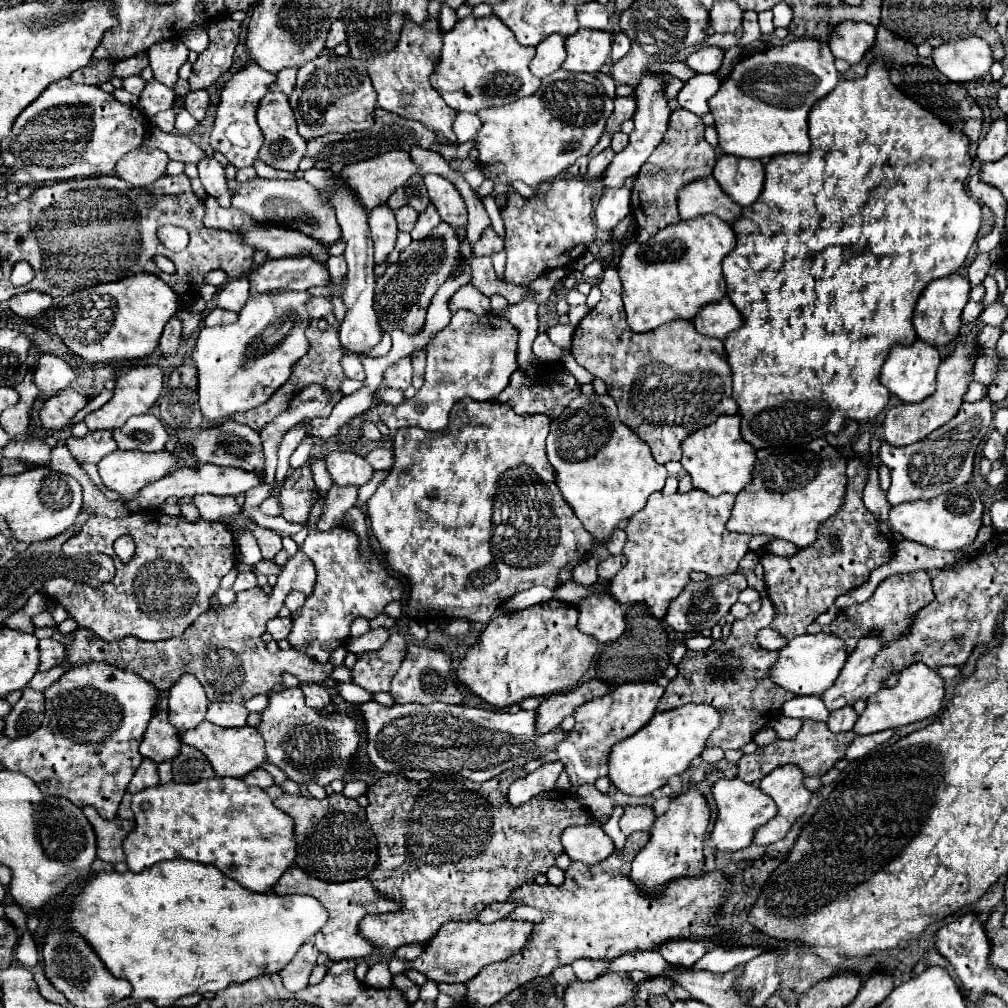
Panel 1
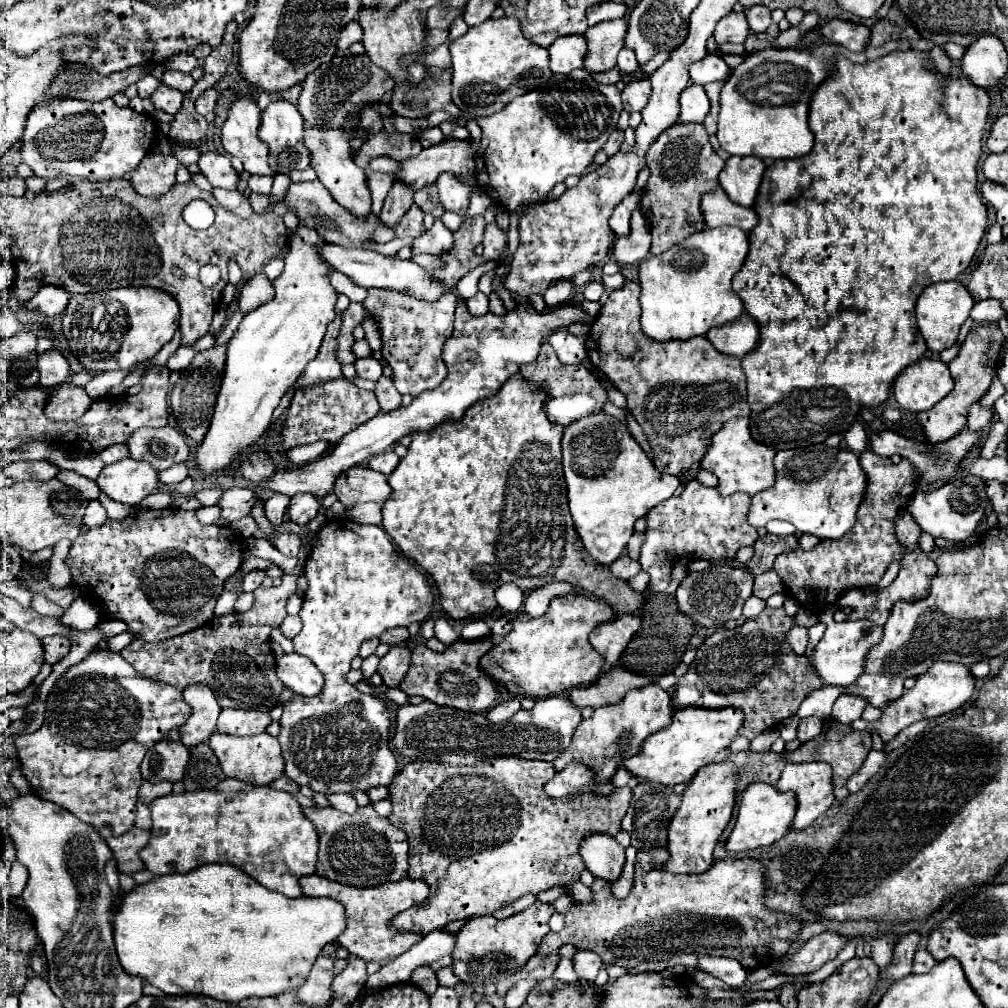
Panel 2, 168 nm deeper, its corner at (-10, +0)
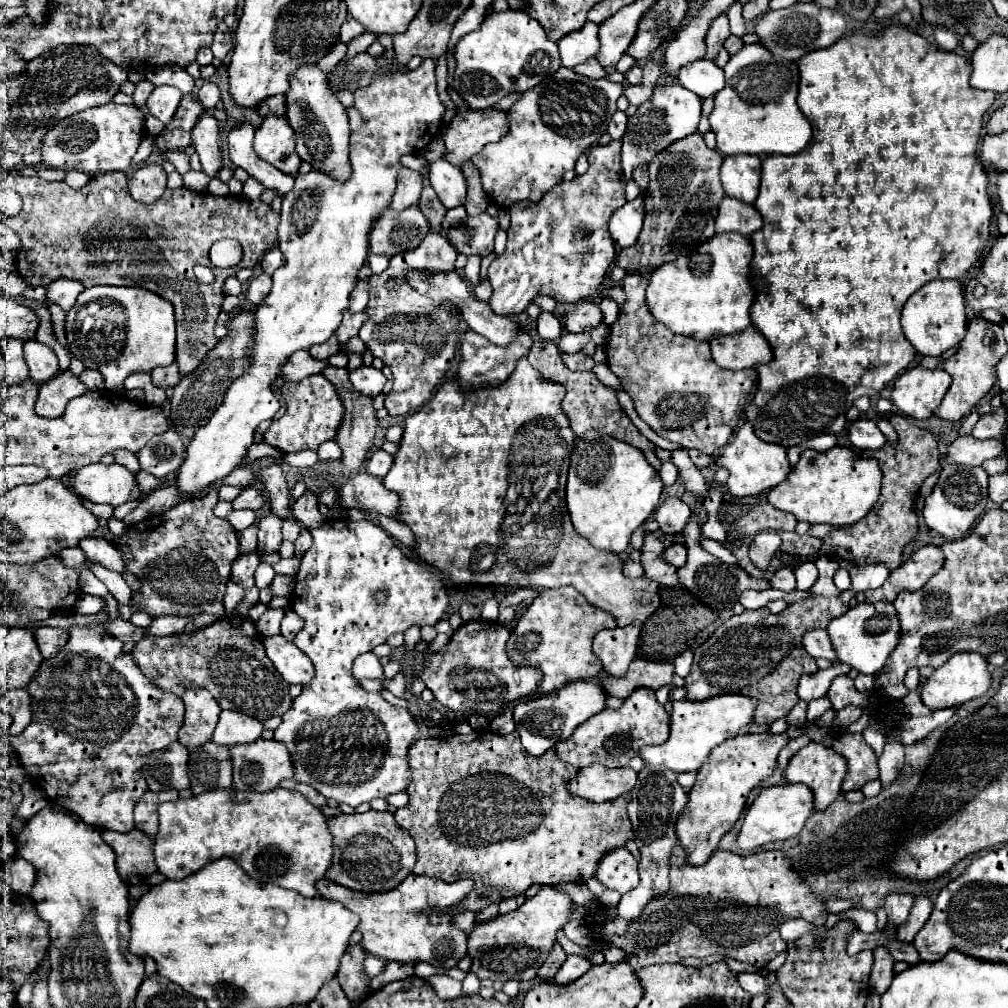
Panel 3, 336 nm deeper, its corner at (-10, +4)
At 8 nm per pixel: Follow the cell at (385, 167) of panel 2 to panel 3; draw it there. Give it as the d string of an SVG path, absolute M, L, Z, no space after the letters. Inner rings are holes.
M409 154L409 156L403 156L401 162L403 162L403 166L407 166L407 168L411 168L411 170L421 170L421 168L427 164L427 160L425 160L423 154Z

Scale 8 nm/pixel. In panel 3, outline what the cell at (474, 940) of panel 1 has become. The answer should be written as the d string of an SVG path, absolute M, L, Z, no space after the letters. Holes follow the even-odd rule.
M541 886L541 890L529 898L523 906L517 910L503 914L487 924L479 924L471 934L469 934L469 954L473 956L471 972L479 976L479 980L491 980L491 982L507 982L507 980L533 980L537 976L539 966L547 960L549 952L553 950L557 942L557 932L563 930L563 926L569 922L573 914L573 900L567 892L557 890L555 886Z

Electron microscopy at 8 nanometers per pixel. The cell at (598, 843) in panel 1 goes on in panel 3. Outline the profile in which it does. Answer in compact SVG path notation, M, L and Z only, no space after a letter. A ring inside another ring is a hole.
M617 848L603 856L597 868L597 880L619 894L629 892L631 888L639 886L639 872L637 872L637 860L633 854L625 848Z

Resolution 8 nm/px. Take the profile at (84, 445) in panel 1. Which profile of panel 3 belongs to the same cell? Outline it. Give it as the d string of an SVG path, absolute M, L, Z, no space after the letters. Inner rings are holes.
M117 450L113 456L115 456L115 462L117 462L117 464L129 468L131 472L137 474L137 472L141 470L141 468L139 468L139 460L137 460L135 454L131 454L131 452L127 452L127 450Z

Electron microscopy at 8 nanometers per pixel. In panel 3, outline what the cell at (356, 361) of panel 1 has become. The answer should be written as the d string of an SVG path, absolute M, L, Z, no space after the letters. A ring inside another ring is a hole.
M361 366L359 370L349 374L349 380L351 380L351 386L355 386L355 390L367 398L379 396L387 384L387 378L383 376L383 372L373 366Z

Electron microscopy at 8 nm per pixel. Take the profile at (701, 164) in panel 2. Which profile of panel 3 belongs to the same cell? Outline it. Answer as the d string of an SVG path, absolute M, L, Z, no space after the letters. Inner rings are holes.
M701 134L687 136L655 156L655 160L647 168L649 188L645 194L645 224L637 244L619 252L617 264L621 268L625 268L627 272L641 268L655 270L659 268L659 264L677 260L679 256L695 250L699 244L715 236L713 224L717 208L725 198L719 180L721 162L723 156L717 150L709 150Z

